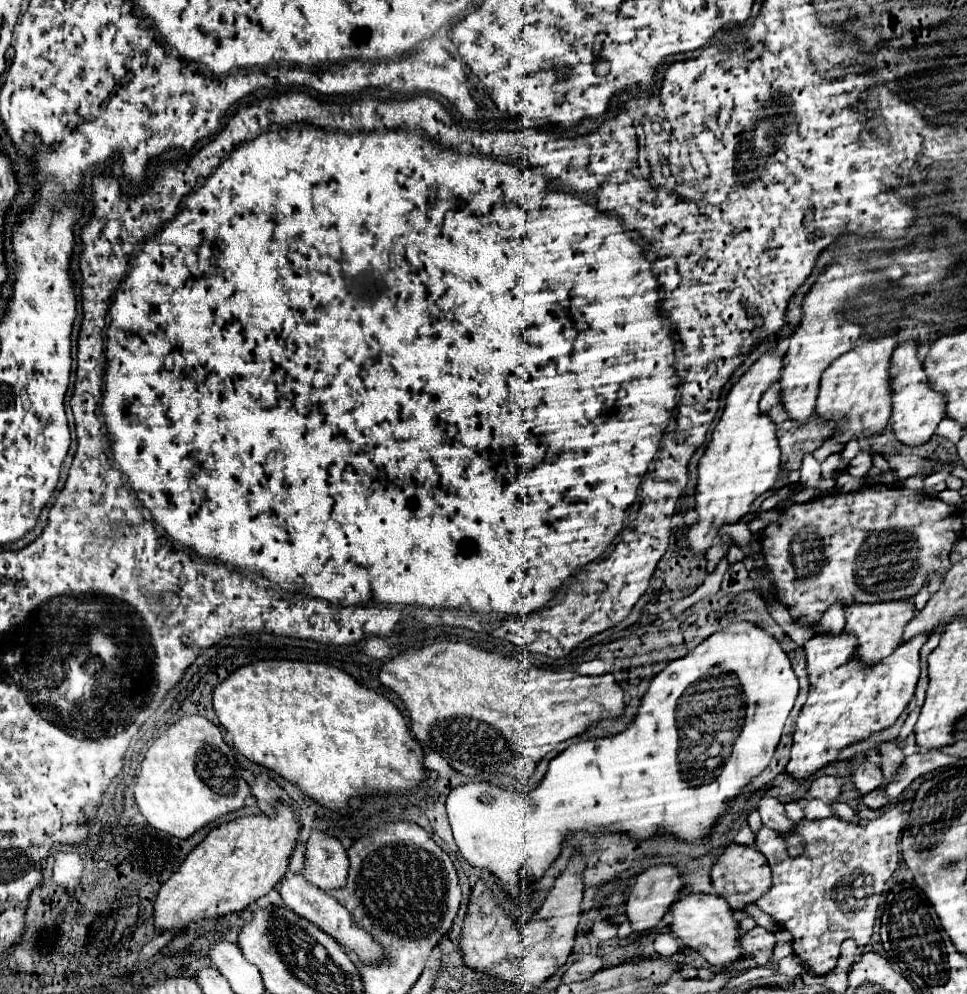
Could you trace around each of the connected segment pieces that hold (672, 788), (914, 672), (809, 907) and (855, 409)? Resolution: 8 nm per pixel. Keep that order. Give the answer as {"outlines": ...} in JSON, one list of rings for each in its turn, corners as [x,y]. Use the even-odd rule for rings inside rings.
{"outlines":[[[[751,621],[733,623],[723,631],[703,639],[685,657],[669,661],[667,667],[649,681],[649,689],[641,697],[637,713],[625,731],[573,743],[557,757],[553,757],[549,761],[545,777],[533,789],[533,793],[521,795],[519,791],[503,789],[499,787],[499,783],[491,781],[469,781],[465,785],[451,789],[447,797],[447,815],[455,843],[461,855],[471,865],[495,873],[503,889],[517,897],[521,895],[523,883],[537,881],[545,873],[545,869],[555,861],[563,837],[577,829],[599,831],[603,827],[611,827],[611,831],[627,831],[637,839],[647,839],[655,833],[673,833],[685,841],[701,841],[709,833],[717,817],[725,811],[727,803],[743,791],[751,777],[759,775],[769,765],[771,755],[779,743],[785,719],[793,709],[797,691],[797,675],[791,667],[789,655],[781,649],[781,643],[775,637],[771,637],[763,627]],[[715,665],[721,671],[731,671],[737,675],[747,699],[747,715],[743,719],[743,731],[735,741],[727,763],[719,765],[719,773],[715,773],[715,777],[709,783],[693,787],[677,763],[679,731],[675,727],[675,703],[685,689],[706,677],[709,669]]],[[[841,631],[839,635],[831,635],[831,633],[813,635],[805,643],[807,673],[809,673],[809,683],[811,683],[809,697],[807,697],[807,703],[803,705],[799,719],[797,719],[797,727],[793,733],[791,759],[789,759],[789,765],[785,771],[797,779],[805,779],[807,775],[815,773],[823,765],[837,761],[837,753],[845,745],[861,741],[861,739],[869,737],[873,731],[891,727],[915,693],[915,685],[919,681],[919,649],[927,643],[927,639],[929,639],[929,635],[917,635],[915,639],[901,643],[889,657],[881,659],[879,663],[865,665],[855,655],[855,647],[857,647],[855,635],[851,635],[847,631]]],[[[891,809],[877,819],[871,819],[865,829],[837,817],[819,821],[801,819],[789,833],[803,839],[803,853],[797,857],[791,857],[787,851],[787,835],[761,825],[759,833],[755,835],[755,847],[767,857],[773,873],[773,885],[763,895],[763,899],[755,901],[755,905],[769,913],[783,929],[793,935],[795,955],[809,969],[813,969],[815,975],[827,975],[833,971],[843,939],[853,937],[859,947],[871,941],[879,903],[865,903],[865,907],[861,907],[861,915],[859,907],[845,911],[841,909],[841,903],[833,901],[833,887],[837,881],[843,881],[843,877],[849,877],[859,869],[867,877],[887,881],[899,863],[899,839],[905,825],[907,815],[899,809]]],[[[883,335],[877,339],[867,339],[859,341],[851,351],[835,359],[823,373],[821,377],[821,387],[819,387],[819,397],[817,397],[817,415],[823,419],[833,419],[835,423],[841,421],[841,417],[849,417],[849,421],[841,427],[843,435],[839,441],[825,441],[819,451],[815,451],[815,459],[823,463],[831,453],[837,453],[845,447],[845,443],[857,435],[857,437],[867,437],[875,435],[885,429],[891,417],[891,375],[889,375],[889,365],[891,365],[891,353],[897,347],[897,337],[895,335]]]]}

